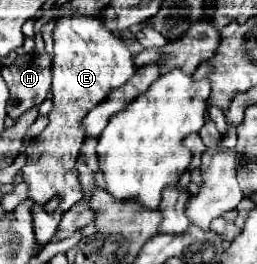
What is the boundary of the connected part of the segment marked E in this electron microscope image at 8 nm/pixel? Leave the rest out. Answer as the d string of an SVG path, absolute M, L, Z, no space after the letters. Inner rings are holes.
M72 16L72 18L60 18L56 22L56 28L54 28L54 62L52 62L52 102L54 102L54 108L48 114L50 124L34 140L34 144L26 148L28 160L26 160L26 166L22 168L24 182L28 184L28 198L32 200L34 234L36 234L36 242L40 244L40 248L44 248L54 238L54 232L58 228L58 222L60 222L62 214L68 212L74 204L82 202L82 198L84 198L84 192L82 192L82 186L78 184L78 172L75 168L78 152L80 152L85 140L85 132L82 126L84 116L96 104L100 104L114 88L124 86L132 74L134 74L134 68L132 68L130 50L126 48L122 38L114 36L110 30L104 28L102 18ZM52 198L58 198L58 206L56 206L54 214L48 214L46 204Z

